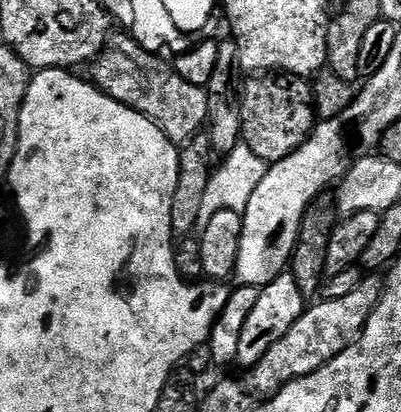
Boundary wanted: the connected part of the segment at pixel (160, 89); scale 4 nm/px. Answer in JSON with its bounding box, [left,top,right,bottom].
[91,33,209,144]

